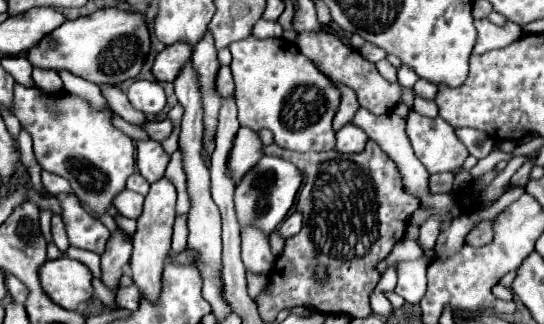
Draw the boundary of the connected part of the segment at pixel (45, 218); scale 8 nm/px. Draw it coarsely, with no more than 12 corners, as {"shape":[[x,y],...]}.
{"shape":[[48,208],[40,210],[40,228],[50,242],[50,220],[54,216]]}

